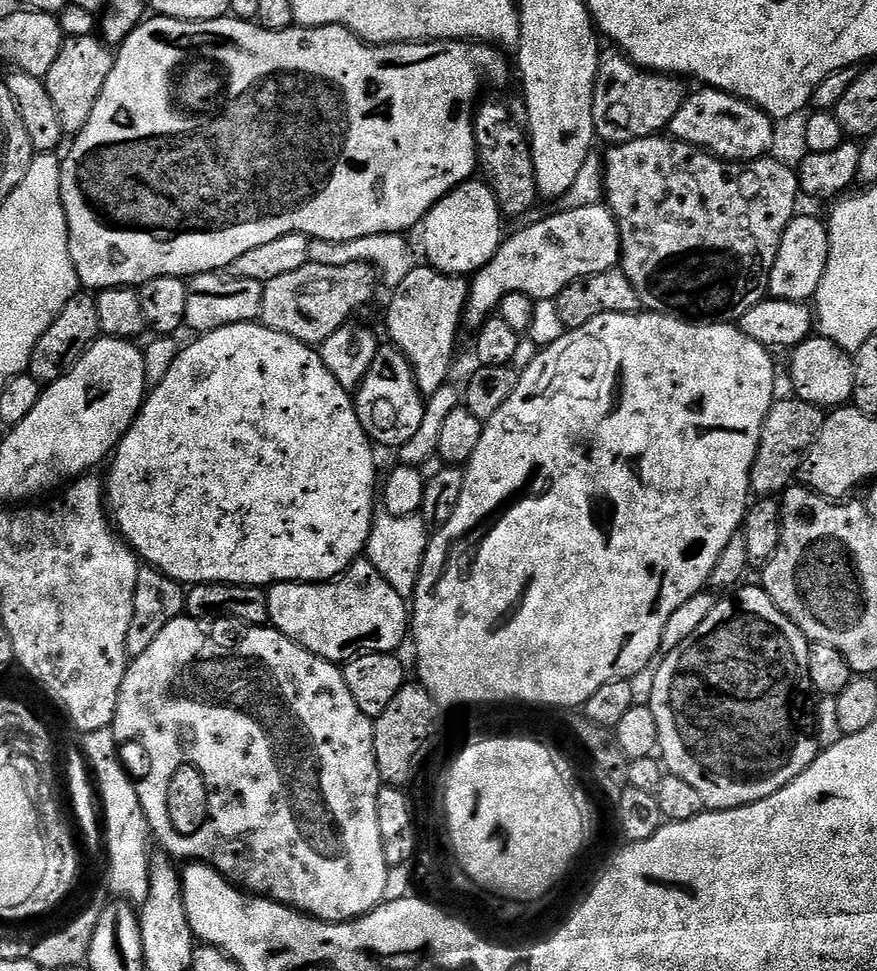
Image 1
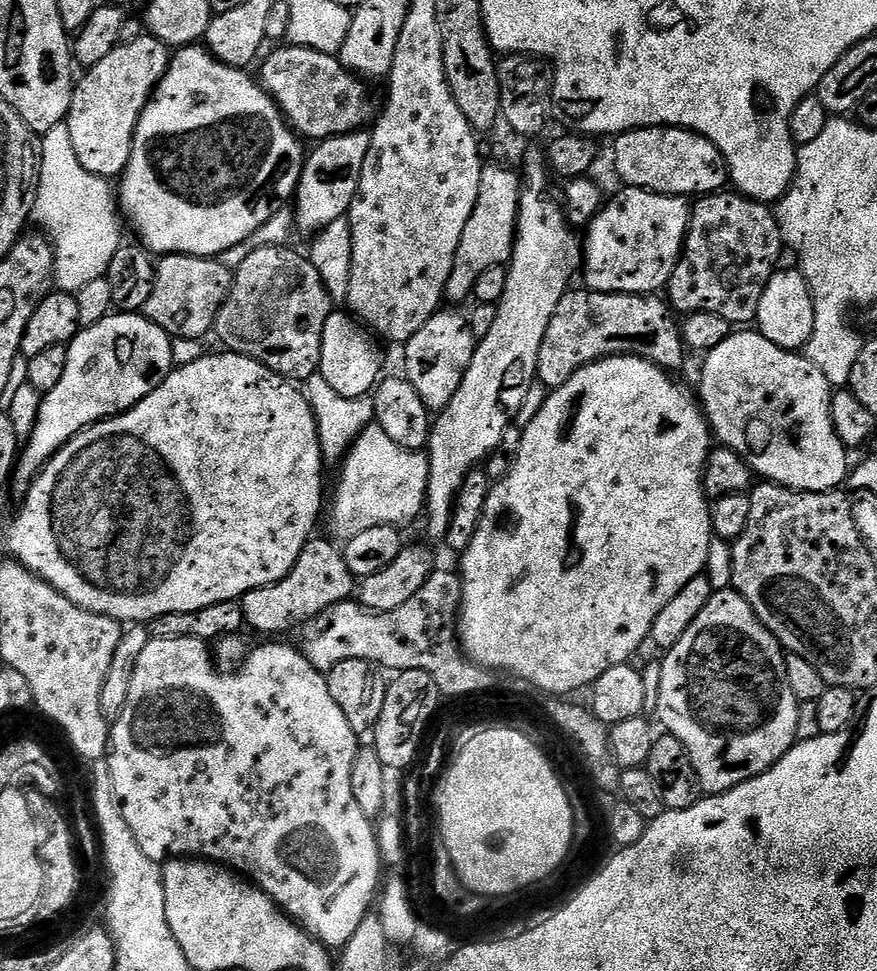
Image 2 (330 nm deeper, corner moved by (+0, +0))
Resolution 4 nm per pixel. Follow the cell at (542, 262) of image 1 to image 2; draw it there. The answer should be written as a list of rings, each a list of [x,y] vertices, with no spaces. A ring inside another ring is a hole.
[[[627,186],[619,190],[587,225],[588,237],[582,240],[583,287],[590,292],[633,292],[639,296],[659,293],[667,289],[680,261],[692,208],[683,196],[663,196]]]

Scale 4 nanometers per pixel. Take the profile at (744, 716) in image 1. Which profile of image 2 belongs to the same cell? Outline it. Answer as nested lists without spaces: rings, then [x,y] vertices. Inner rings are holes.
[[[734,590],[713,592],[710,602],[706,602],[706,606],[702,609],[702,614],[698,614],[698,618],[694,618],[694,622],[690,626],[690,630],[686,630],[686,634],[682,634],[682,638],[678,638],[678,642],[672,648],[667,649],[665,656],[668,657],[665,659],[663,658],[661,663],[661,689],[658,690],[658,706],[654,716],[658,721],[658,724],[658,719],[660,719],[660,724],[664,727],[661,729],[663,729],[667,735],[678,738],[678,742],[682,742],[682,746],[686,746],[686,754],[690,754],[690,762],[694,762],[694,770],[698,774],[698,782],[700,783],[701,793],[709,796],[721,796],[724,792],[729,792],[734,786],[738,786],[747,780],[753,780],[754,777],[760,776],[763,772],[770,770],[773,766],[775,766],[775,764],[777,764],[777,762],[779,762],[779,760],[797,744],[798,741],[796,739],[796,735],[798,734],[798,710],[800,709],[801,703],[794,698],[794,690],[790,690],[790,682],[786,682],[786,662],[784,661],[785,655],[786,653],[784,649],[781,648],[780,643],[774,638],[774,634],[754,614],[754,610],[750,606],[750,602],[746,602],[746,598],[742,598],[742,594],[738,594]]]

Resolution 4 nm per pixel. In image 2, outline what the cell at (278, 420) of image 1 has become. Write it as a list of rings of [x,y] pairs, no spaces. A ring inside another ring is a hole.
[[[220,350],[217,356],[205,354],[198,358],[198,362],[190,362],[190,366],[176,368],[168,375],[166,382],[158,386],[158,390],[134,405],[129,412],[89,428],[86,439],[89,444],[81,452],[74,453],[72,461],[64,469],[55,468],[55,463],[49,462],[33,480],[26,493],[28,501],[24,509],[8,528],[8,548],[15,563],[27,568],[33,576],[43,580],[53,592],[59,592],[74,606],[121,622],[150,622],[166,614],[206,610],[206,606],[239,601],[248,592],[277,584],[290,574],[302,550],[313,539],[315,532],[312,531],[320,520],[320,507],[326,504],[326,465],[320,449],[315,414],[307,396],[293,381],[262,366],[262,362],[237,352]]]

